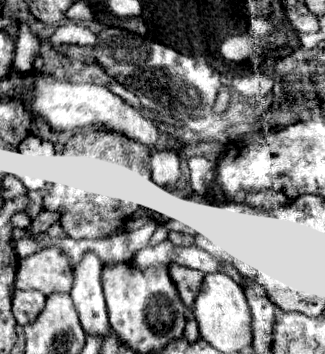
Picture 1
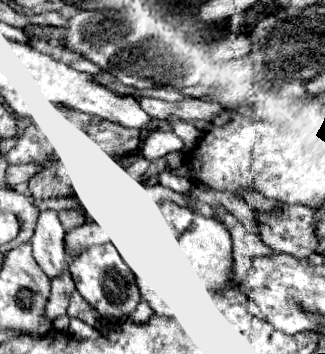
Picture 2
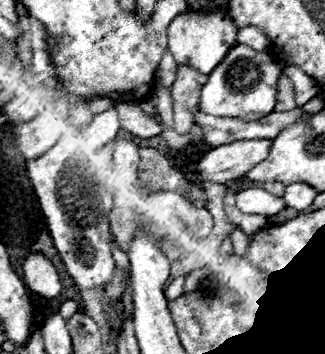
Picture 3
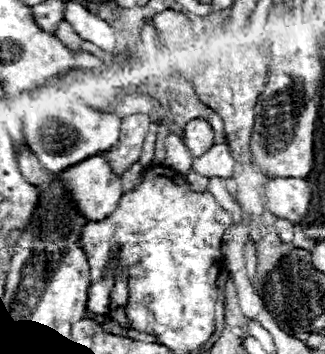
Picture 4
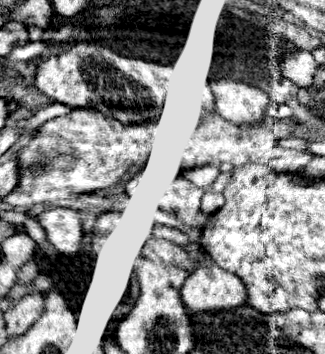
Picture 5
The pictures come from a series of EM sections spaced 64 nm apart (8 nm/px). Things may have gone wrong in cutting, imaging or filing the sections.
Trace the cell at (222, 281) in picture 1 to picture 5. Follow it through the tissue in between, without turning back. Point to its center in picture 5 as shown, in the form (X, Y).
(209, 289)

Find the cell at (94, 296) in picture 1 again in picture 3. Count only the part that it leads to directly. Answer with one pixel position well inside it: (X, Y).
(221, 163)

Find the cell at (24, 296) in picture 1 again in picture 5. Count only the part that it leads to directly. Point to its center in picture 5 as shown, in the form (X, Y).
(18, 316)

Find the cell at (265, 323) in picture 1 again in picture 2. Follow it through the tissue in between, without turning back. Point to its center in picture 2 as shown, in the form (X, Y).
(246, 246)

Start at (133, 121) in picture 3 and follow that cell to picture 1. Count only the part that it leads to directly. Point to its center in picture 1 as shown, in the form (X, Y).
(165, 168)

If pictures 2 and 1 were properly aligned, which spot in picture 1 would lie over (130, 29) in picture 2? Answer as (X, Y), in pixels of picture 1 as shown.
(140, 50)

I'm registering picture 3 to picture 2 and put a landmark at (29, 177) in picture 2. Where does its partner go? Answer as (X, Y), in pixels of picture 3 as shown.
(198, 210)

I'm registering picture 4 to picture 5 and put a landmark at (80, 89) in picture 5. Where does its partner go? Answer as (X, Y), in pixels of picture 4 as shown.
(289, 67)

